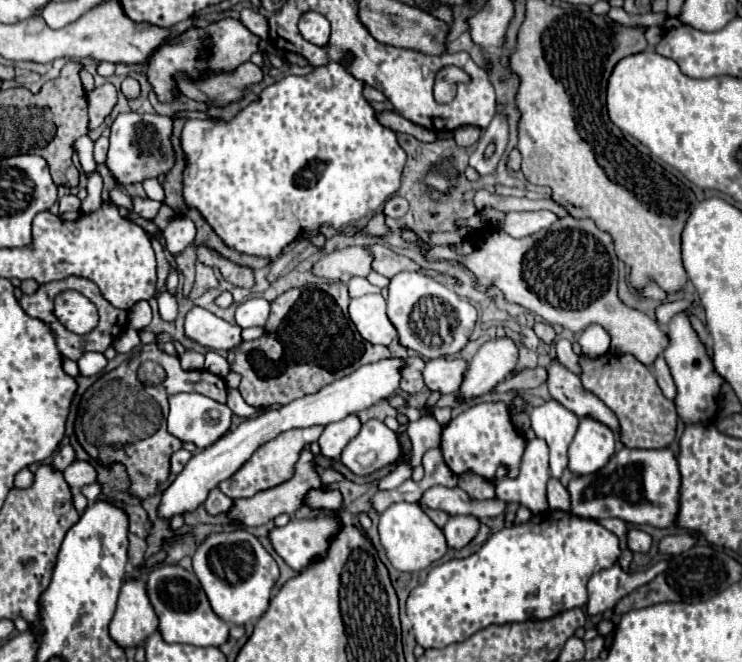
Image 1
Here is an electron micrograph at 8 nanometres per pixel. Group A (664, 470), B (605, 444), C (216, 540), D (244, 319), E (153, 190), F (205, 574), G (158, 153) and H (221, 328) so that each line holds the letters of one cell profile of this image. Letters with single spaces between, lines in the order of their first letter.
A
B
C F
D
E
G
H

